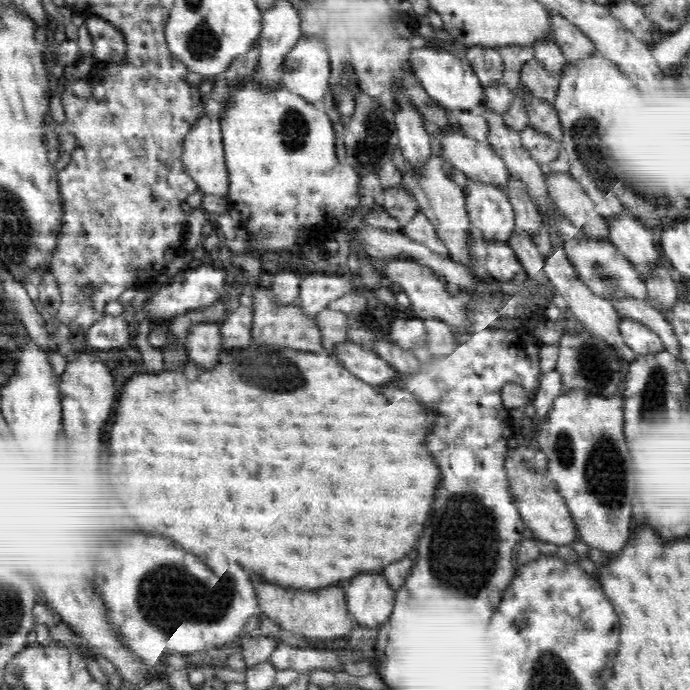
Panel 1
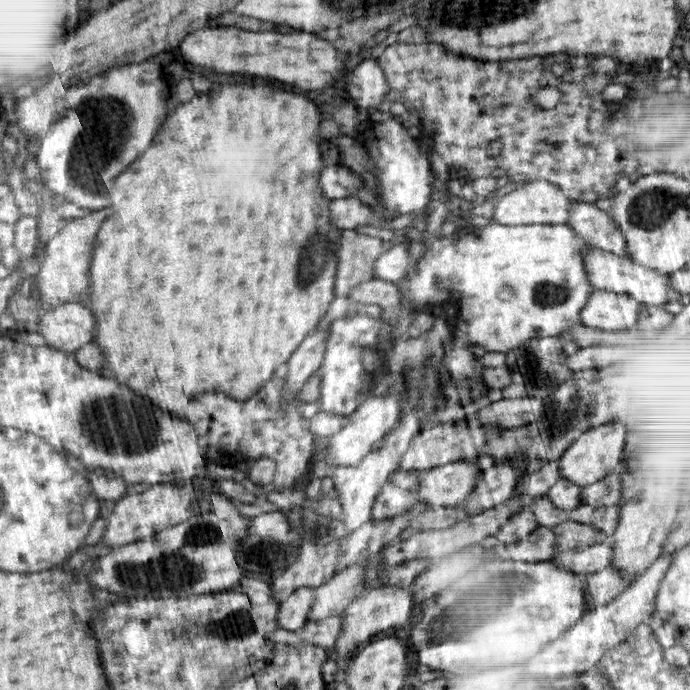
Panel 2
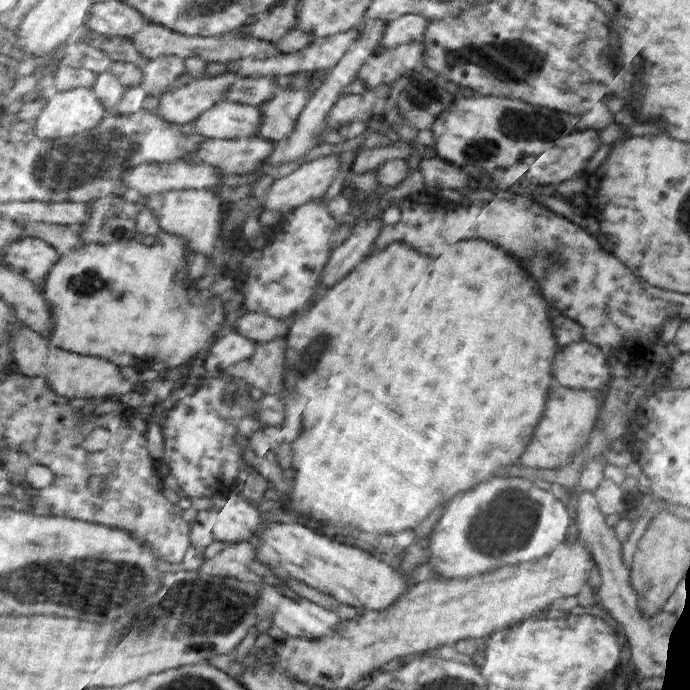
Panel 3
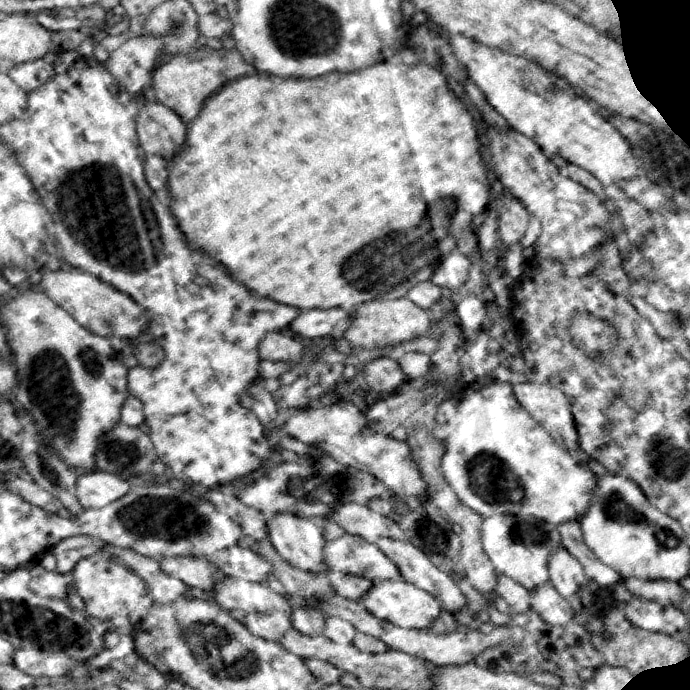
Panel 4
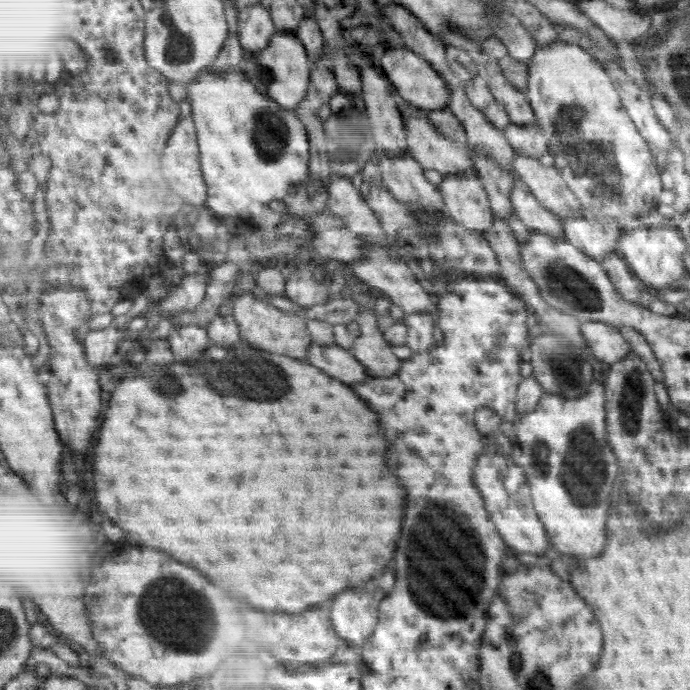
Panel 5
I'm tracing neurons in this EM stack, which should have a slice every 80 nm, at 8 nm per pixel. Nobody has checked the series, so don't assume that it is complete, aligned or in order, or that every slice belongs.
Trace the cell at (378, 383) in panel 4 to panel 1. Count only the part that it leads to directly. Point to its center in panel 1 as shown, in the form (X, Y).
(317, 289)

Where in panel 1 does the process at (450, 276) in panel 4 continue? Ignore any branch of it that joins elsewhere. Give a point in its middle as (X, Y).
(203, 344)

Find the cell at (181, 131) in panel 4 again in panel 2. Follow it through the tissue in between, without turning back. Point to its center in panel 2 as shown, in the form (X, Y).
(65, 330)

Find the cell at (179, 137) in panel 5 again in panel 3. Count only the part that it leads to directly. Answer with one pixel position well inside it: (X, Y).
(71, 374)

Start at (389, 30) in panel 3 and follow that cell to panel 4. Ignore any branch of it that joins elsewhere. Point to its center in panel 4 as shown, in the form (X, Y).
(95, 491)

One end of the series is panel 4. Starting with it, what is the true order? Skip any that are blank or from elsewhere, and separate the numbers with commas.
4, 5, 1, 2, 3

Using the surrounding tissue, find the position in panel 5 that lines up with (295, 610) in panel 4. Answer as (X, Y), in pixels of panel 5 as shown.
(503, 133)

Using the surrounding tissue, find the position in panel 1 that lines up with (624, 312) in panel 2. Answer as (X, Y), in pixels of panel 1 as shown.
(307, 61)

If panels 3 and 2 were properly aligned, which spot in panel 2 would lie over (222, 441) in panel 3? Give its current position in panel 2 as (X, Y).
(375, 174)

